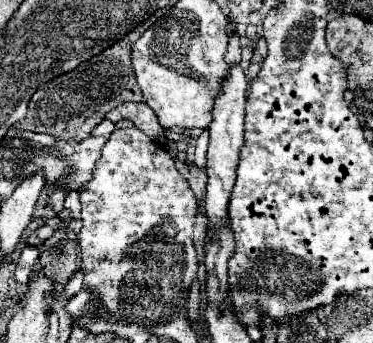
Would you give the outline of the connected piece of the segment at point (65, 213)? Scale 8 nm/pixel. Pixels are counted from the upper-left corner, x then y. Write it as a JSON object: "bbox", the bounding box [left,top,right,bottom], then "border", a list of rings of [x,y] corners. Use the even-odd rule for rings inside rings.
{"bbox":[39,194,81,284],"border":[[[67,194],[63,210],[57,214],[61,228],[39,246],[39,268],[53,284],[67,284],[79,270],[77,238],[81,230],[79,194]]]}

